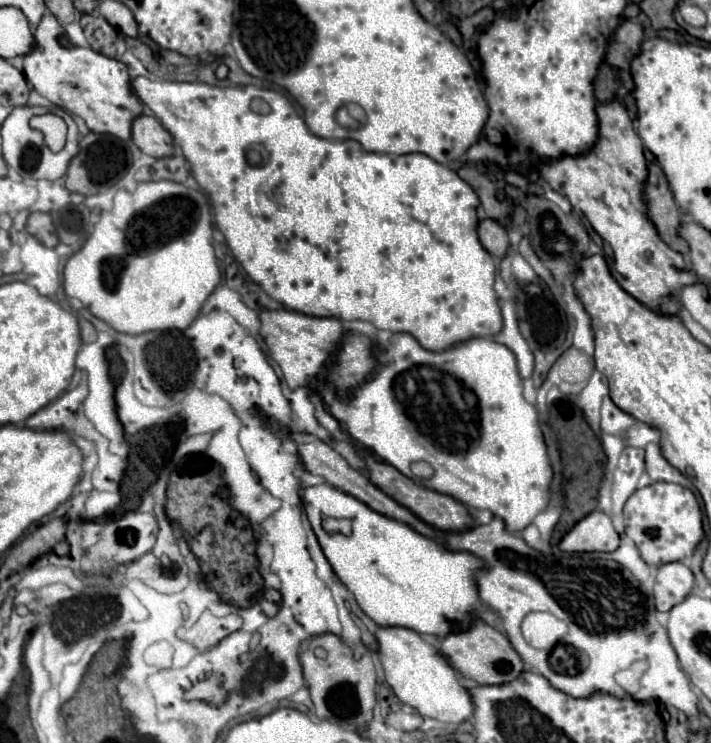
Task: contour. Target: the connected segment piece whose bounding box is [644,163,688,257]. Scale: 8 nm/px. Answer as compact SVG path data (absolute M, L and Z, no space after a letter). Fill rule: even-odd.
M656 163L648 167L648 179L644 183L644 203L648 209L648 219L654 223L660 239L680 255L688 255L688 243L678 237L678 213L674 207L672 193L668 189L668 181L664 181L664 173Z

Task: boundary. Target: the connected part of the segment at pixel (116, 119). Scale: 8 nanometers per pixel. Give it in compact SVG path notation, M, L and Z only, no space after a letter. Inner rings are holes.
M44 13L38 29L34 31L32 51L22 57L22 73L26 81L30 81L32 89L36 89L50 103L82 117L90 131L112 133L114 137L128 141L132 133L132 121L144 113L144 105L130 89L132 77L128 75L126 65L102 53L96 53L90 47L64 47L60 43L60 37L64 35L66 31L58 19L52 13Z

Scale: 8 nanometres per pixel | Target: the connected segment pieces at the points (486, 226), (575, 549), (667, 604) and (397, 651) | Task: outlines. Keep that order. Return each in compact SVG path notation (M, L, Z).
M484 219L484 221L480 221L478 233L480 233L480 241L482 241L484 249L492 257L496 257L496 259L506 257L510 243L508 243L508 233L506 233L506 229L502 225L498 225L492 219Z
M592 511L578 521L566 537L560 541L560 549L568 553L590 553L590 551L614 551L620 543L618 533L606 513Z
M664 563L656 571L656 583L654 583L654 601L658 611L668 611L672 605L678 605L684 601L684 597L694 589L694 575L692 571L680 563Z
M378 627L374 635L378 641L376 655L382 663L386 683L400 701L418 709L422 717L454 725L472 715L472 699L468 697L468 689L458 681L458 673L448 669L448 661L436 653L436 647L424 643L416 631L406 627Z

